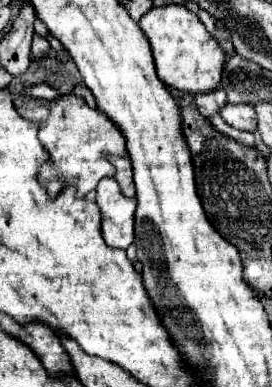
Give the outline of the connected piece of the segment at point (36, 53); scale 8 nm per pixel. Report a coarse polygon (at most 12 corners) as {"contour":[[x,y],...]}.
{"contour":[[34,34],[32,56],[46,56],[50,44],[40,34]]}

